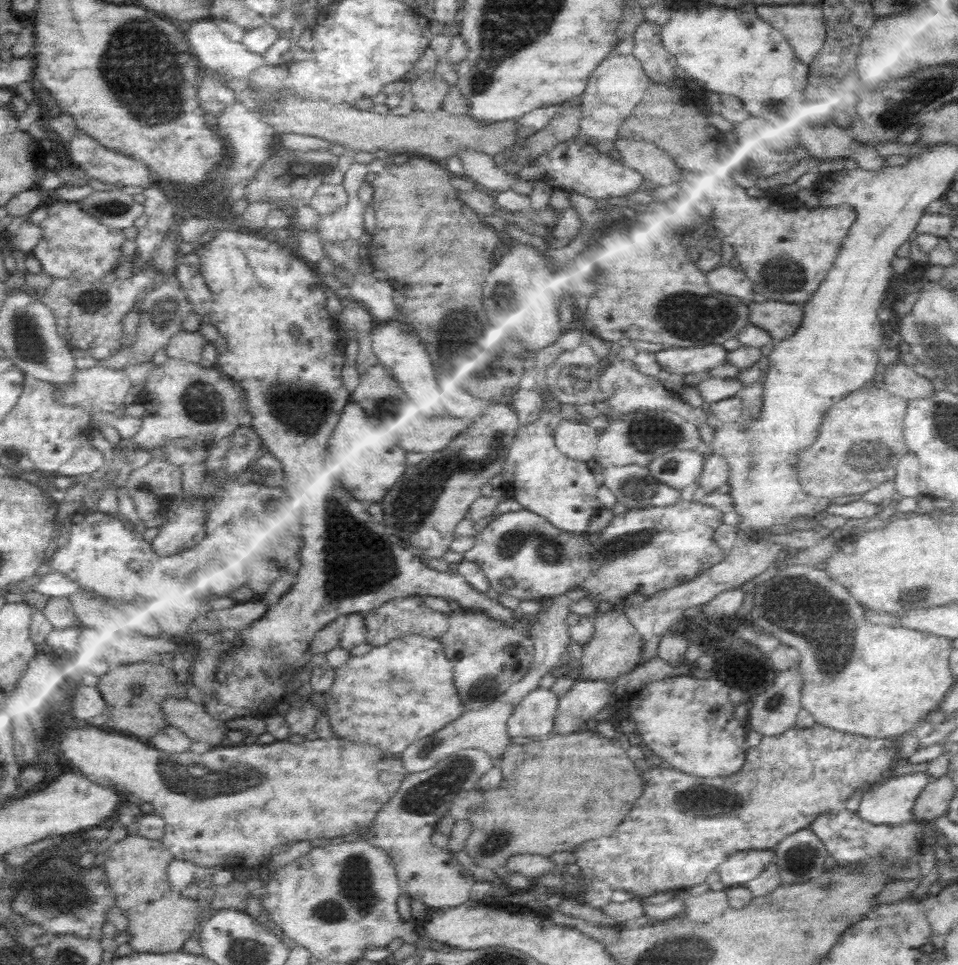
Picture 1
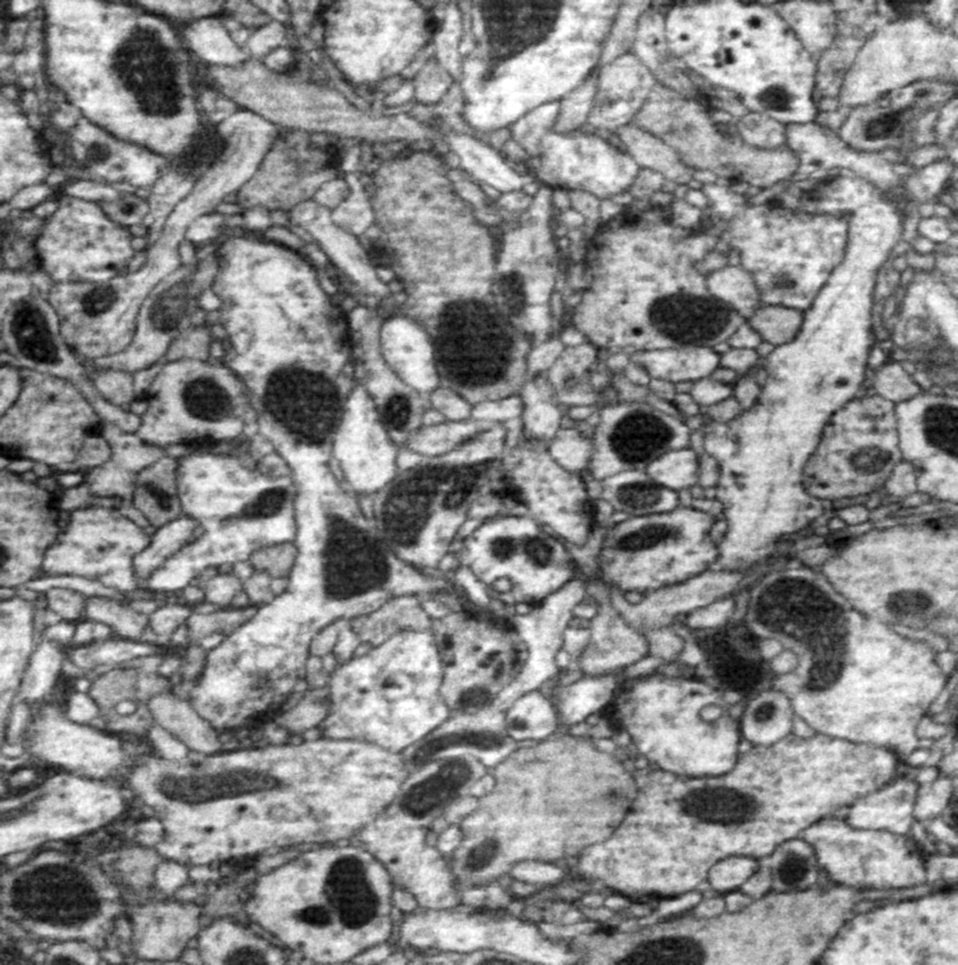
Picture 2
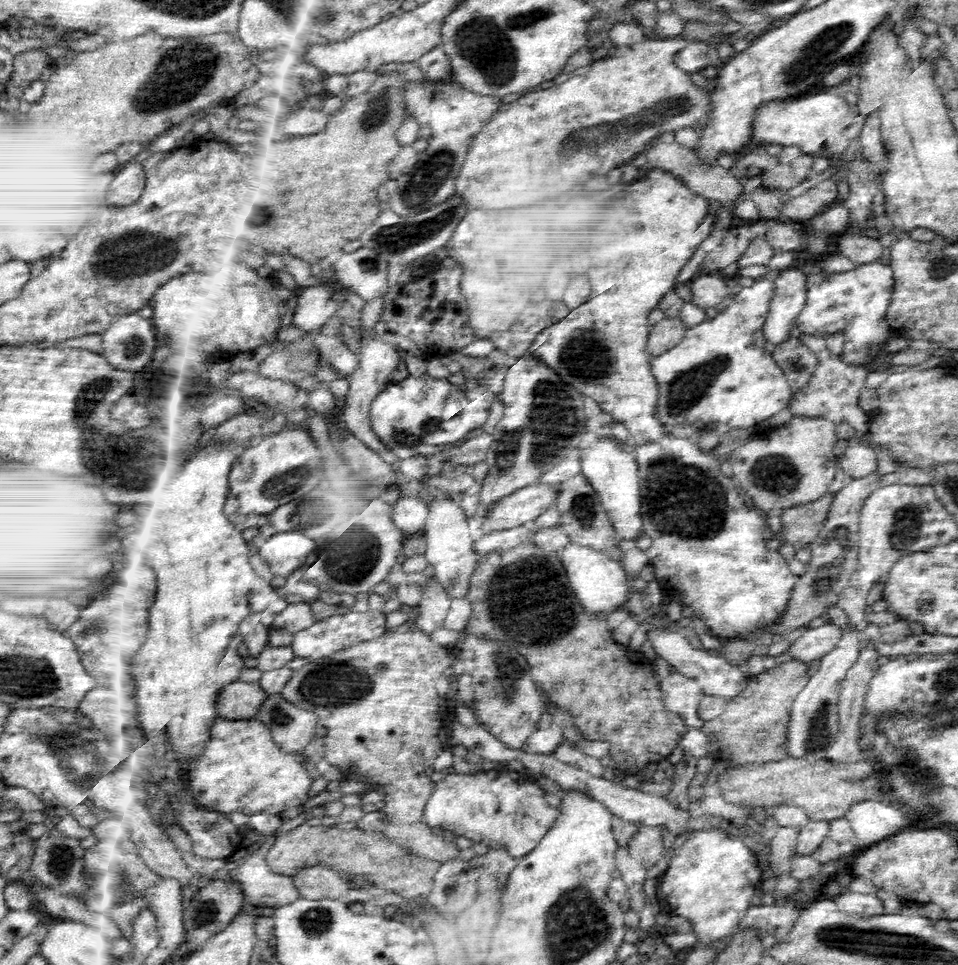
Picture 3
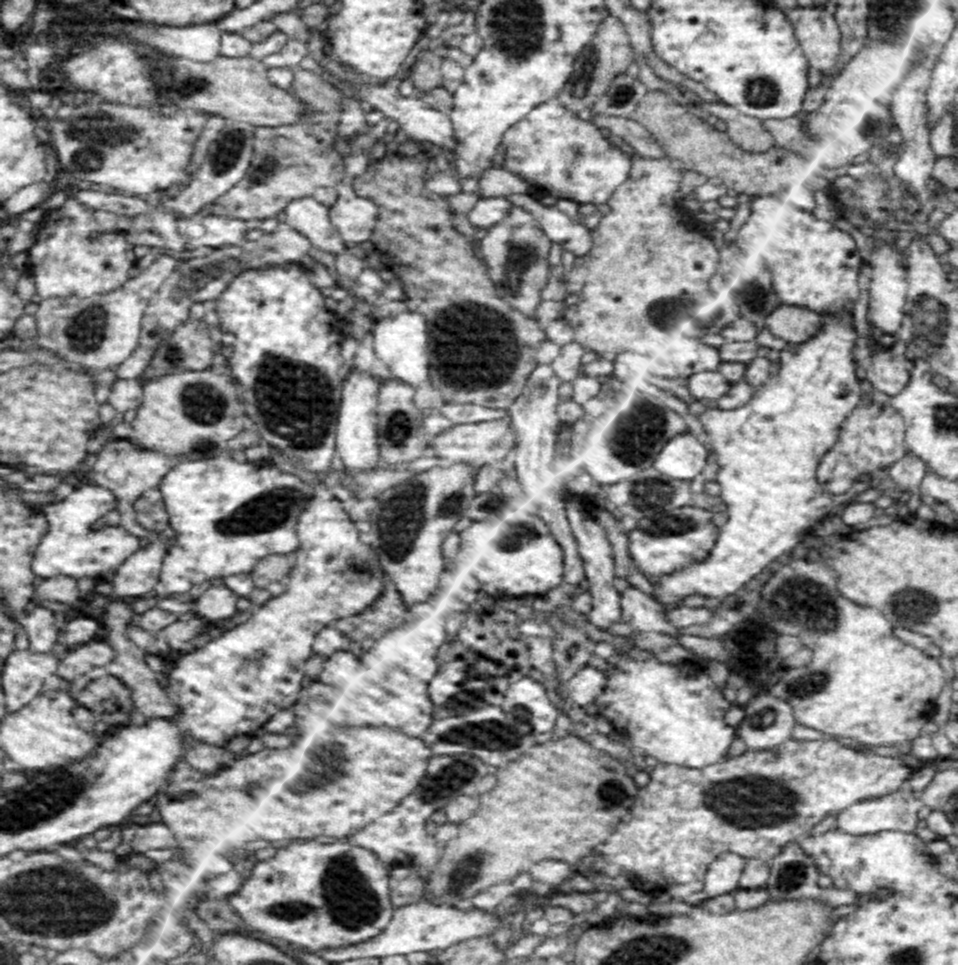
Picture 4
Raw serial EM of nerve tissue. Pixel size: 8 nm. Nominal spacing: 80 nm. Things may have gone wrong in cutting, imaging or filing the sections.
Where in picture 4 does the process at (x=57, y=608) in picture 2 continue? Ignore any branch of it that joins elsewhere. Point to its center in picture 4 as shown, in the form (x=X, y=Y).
(x=59, y=589)

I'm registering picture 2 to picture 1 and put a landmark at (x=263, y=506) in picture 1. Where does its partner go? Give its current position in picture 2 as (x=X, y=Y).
(x=267, y=501)

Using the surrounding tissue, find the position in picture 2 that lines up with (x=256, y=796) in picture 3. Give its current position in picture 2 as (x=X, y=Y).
(x=792, y=229)

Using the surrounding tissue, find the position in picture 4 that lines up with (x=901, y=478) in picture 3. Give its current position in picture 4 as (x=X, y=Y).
(x=81, y=366)

